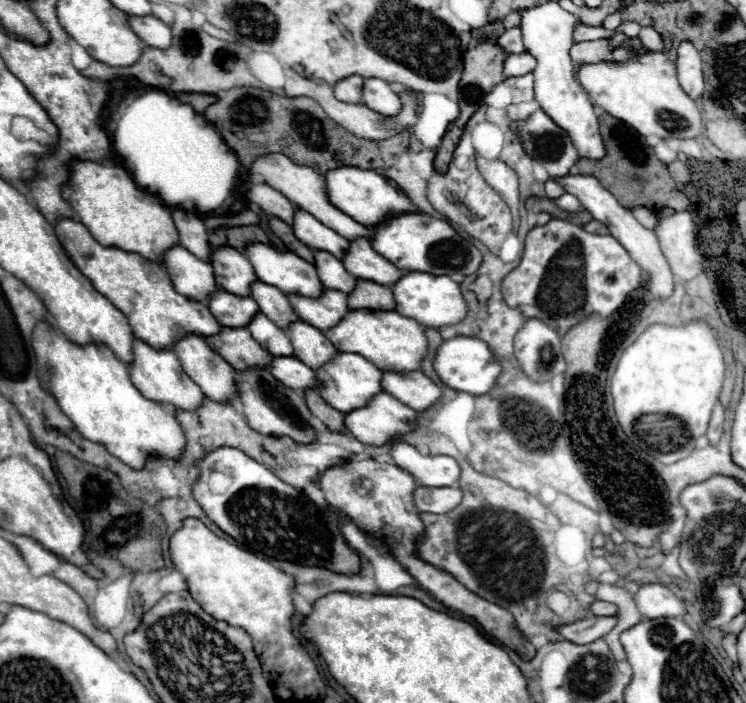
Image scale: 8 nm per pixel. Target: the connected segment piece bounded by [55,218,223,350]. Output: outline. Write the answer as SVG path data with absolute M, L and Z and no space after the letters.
M69 218L61 220L55 226L55 234L75 266L93 282L95 290L109 298L111 304L115 304L129 318L135 336L147 342L151 348L171 350L187 334L207 338L215 336L215 332L223 328L209 312L207 304L187 300L173 288L171 278L161 264L151 260L145 262L143 256L129 254L119 248L105 248L89 234L89 230L81 222Z

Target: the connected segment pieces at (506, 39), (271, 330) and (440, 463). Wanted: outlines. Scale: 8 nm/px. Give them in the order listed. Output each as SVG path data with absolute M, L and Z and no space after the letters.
M511 28L511 30L505 30L505 34L497 40L497 44L509 52L509 54L521 54L525 48L523 48L523 38L521 38L521 30L519 28Z
M261 312L251 320L247 330L251 332L251 336L263 348L267 348L269 354L273 354L273 356L293 356L293 348L291 348L291 340L287 340L287 332L281 330L279 326L275 326Z
M393 442L391 458L395 464L415 476L415 480L423 486L445 488L455 486L461 476L461 468L457 460L449 456L423 456L417 448L405 442Z

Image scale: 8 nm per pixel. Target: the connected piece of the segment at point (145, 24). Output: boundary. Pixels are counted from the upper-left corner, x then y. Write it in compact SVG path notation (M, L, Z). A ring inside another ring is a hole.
M131 16L129 24L133 32L153 48L169 48L171 46L171 28L155 16Z

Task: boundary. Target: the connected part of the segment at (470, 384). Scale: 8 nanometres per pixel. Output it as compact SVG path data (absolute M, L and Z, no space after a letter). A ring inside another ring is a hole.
M455 336L451 340L445 340L441 344L441 348L437 350L437 356L435 356L435 362L433 362L439 378L459 390L459 392L467 392L467 394L475 394L475 396L481 396L481 394L487 394L495 382L499 380L503 368L501 364L497 362L497 358L493 356L493 352L489 350L489 346L479 340L479 338L473 338L473 336Z

